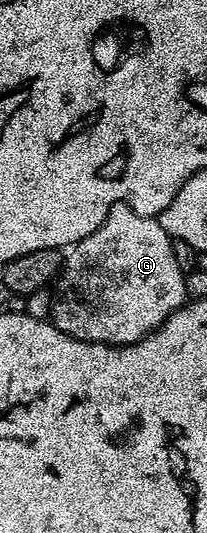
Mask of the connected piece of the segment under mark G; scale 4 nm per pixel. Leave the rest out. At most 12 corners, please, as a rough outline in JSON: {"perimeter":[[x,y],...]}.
{"perimeter":[[111,206],[64,253],[51,323],[134,344],[186,303],[156,216]]}

